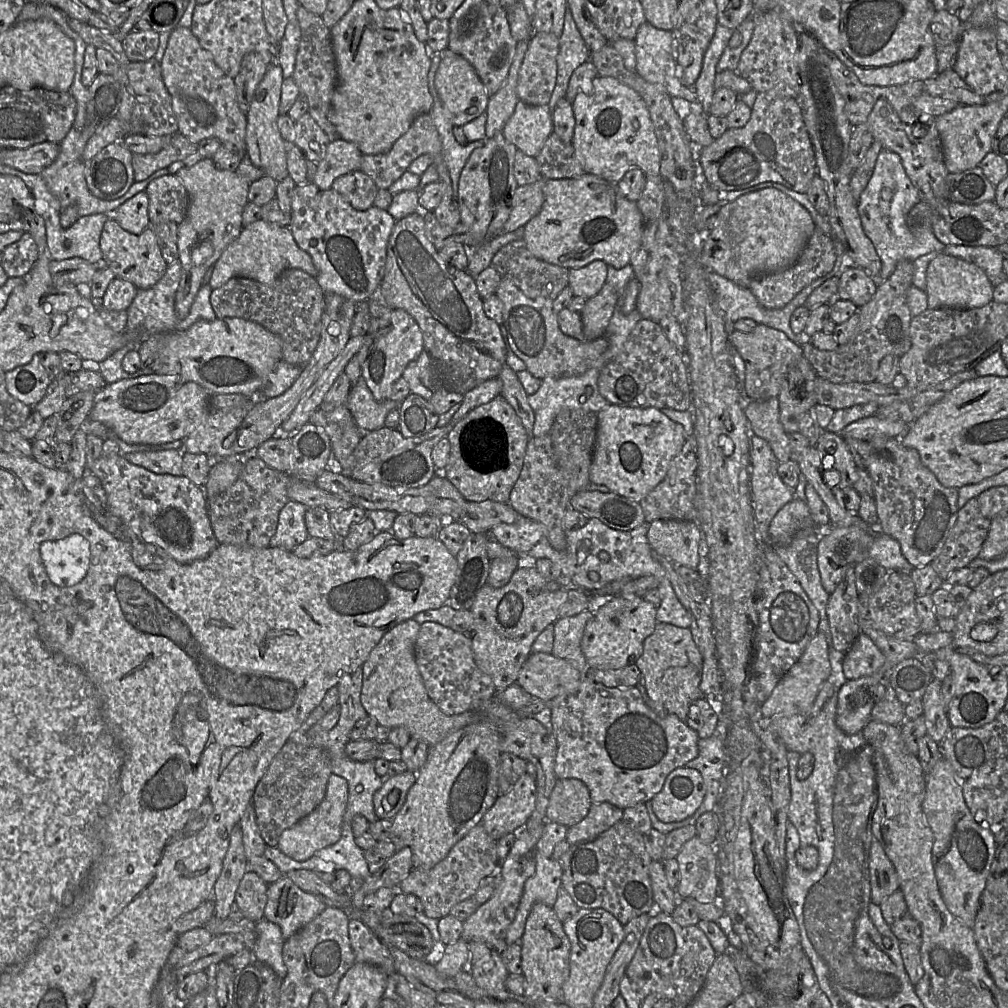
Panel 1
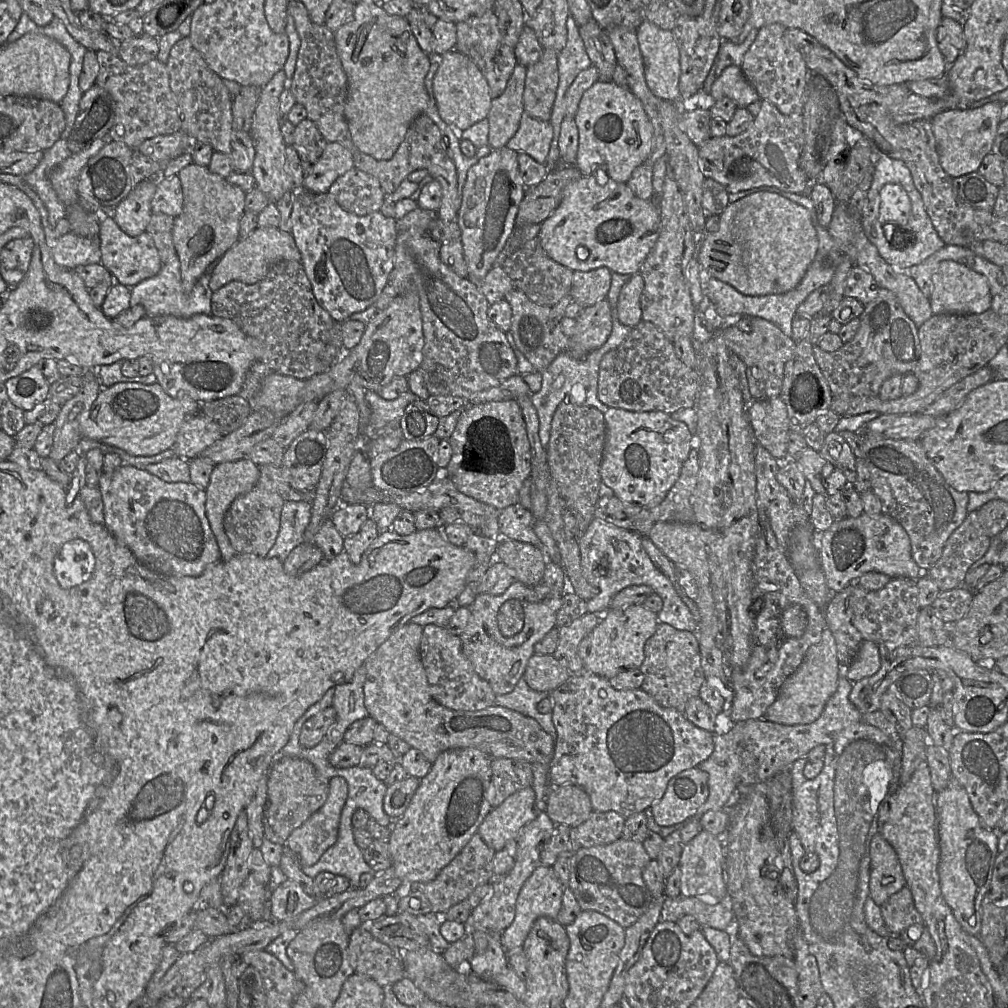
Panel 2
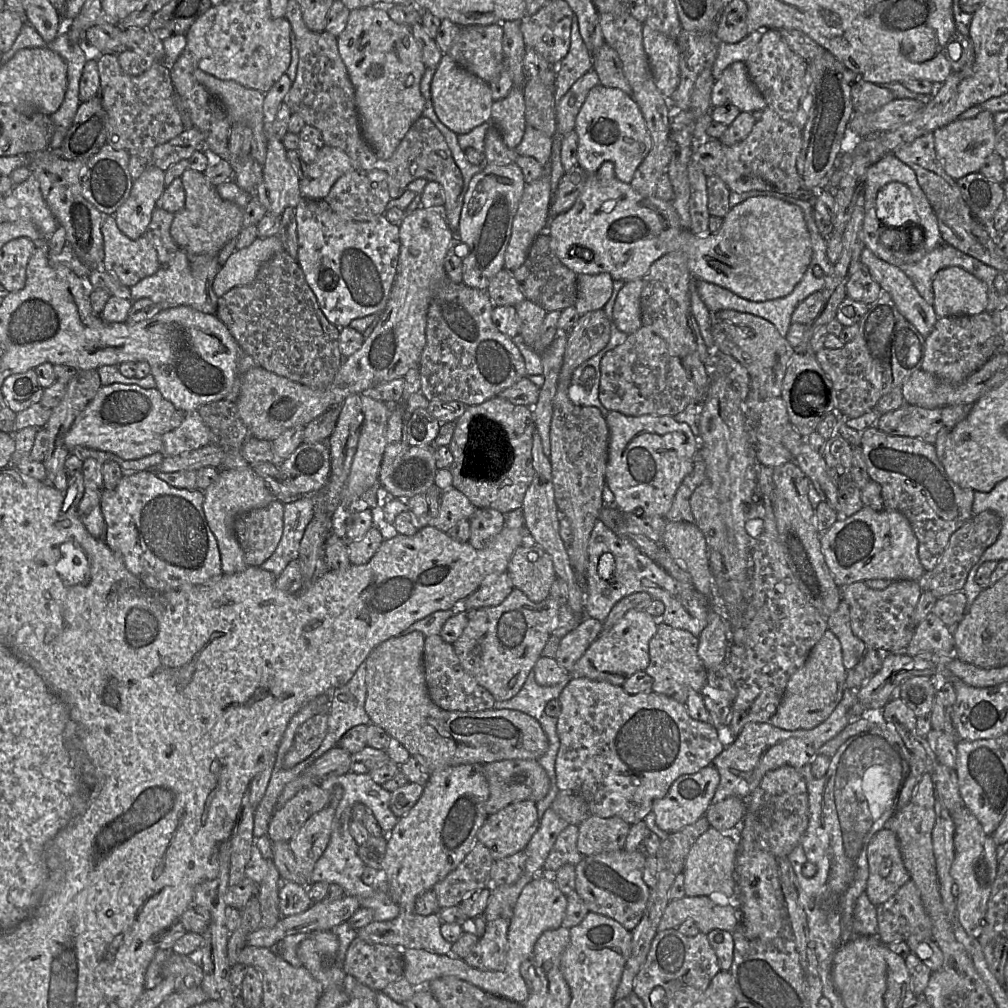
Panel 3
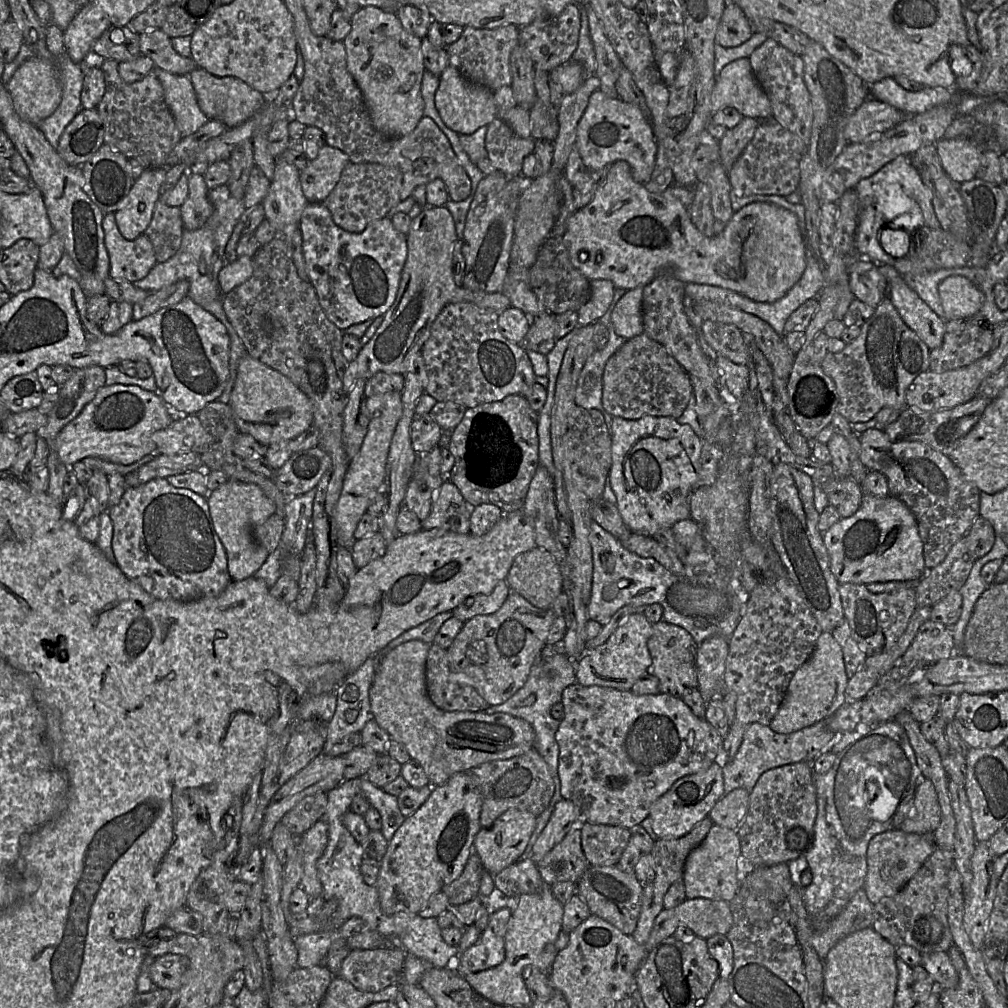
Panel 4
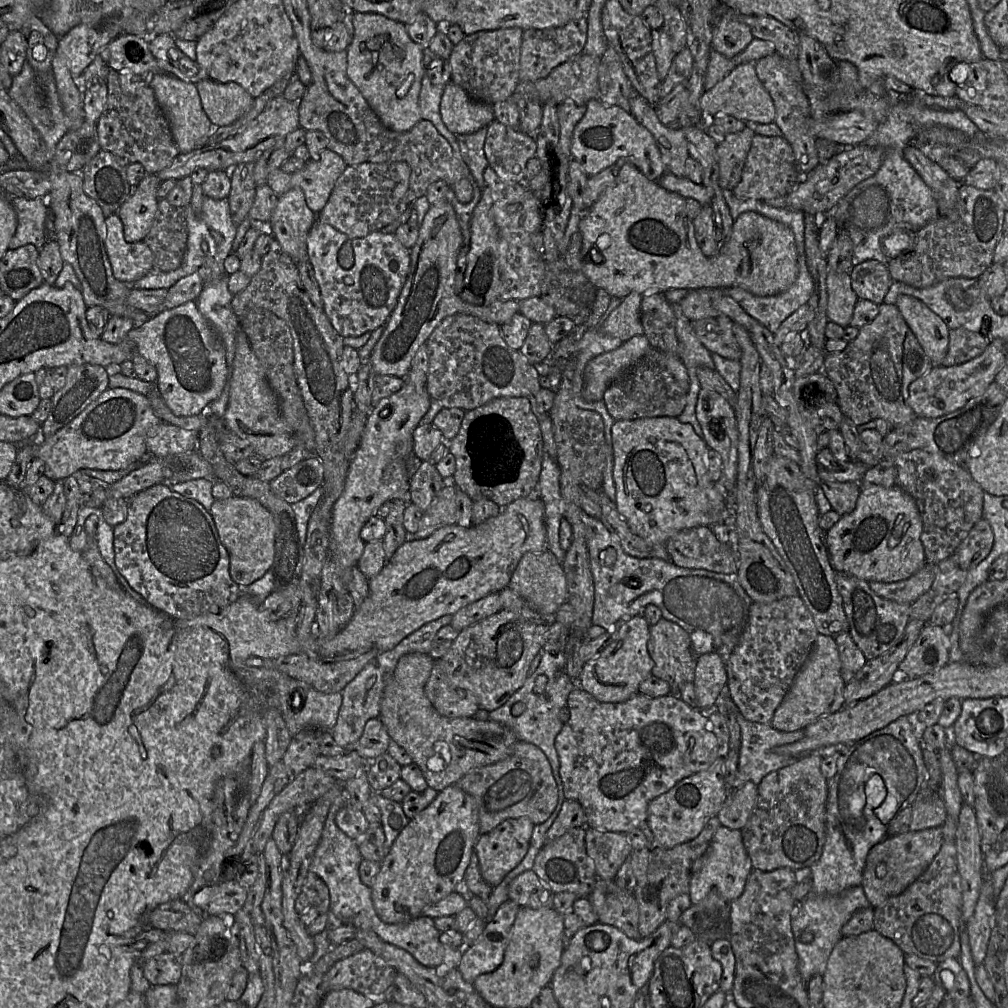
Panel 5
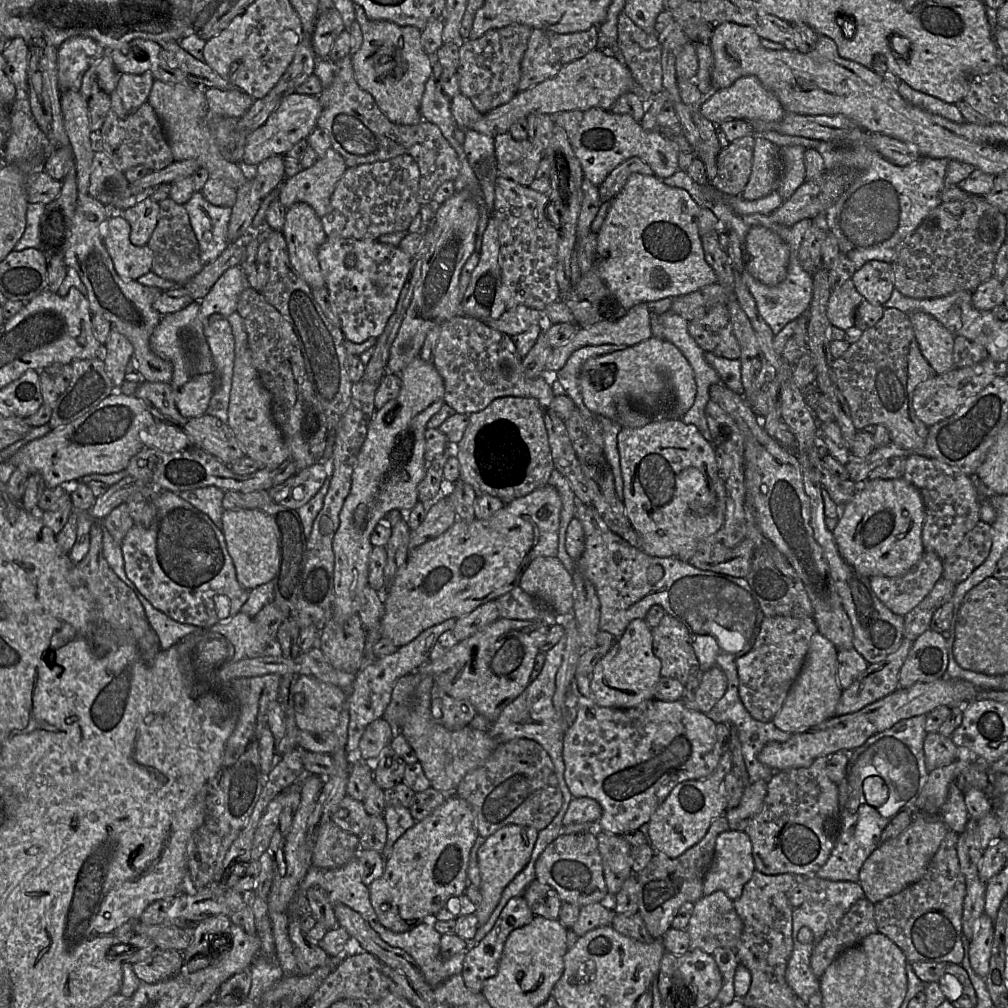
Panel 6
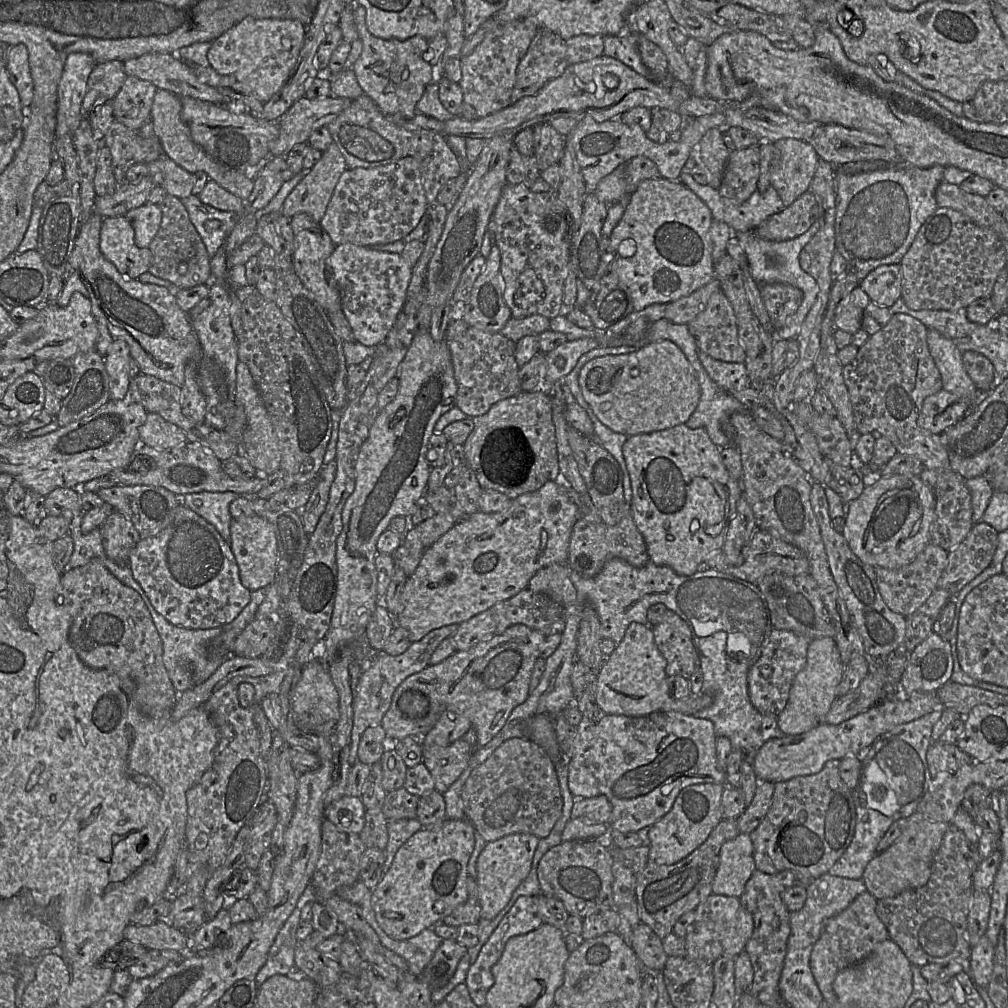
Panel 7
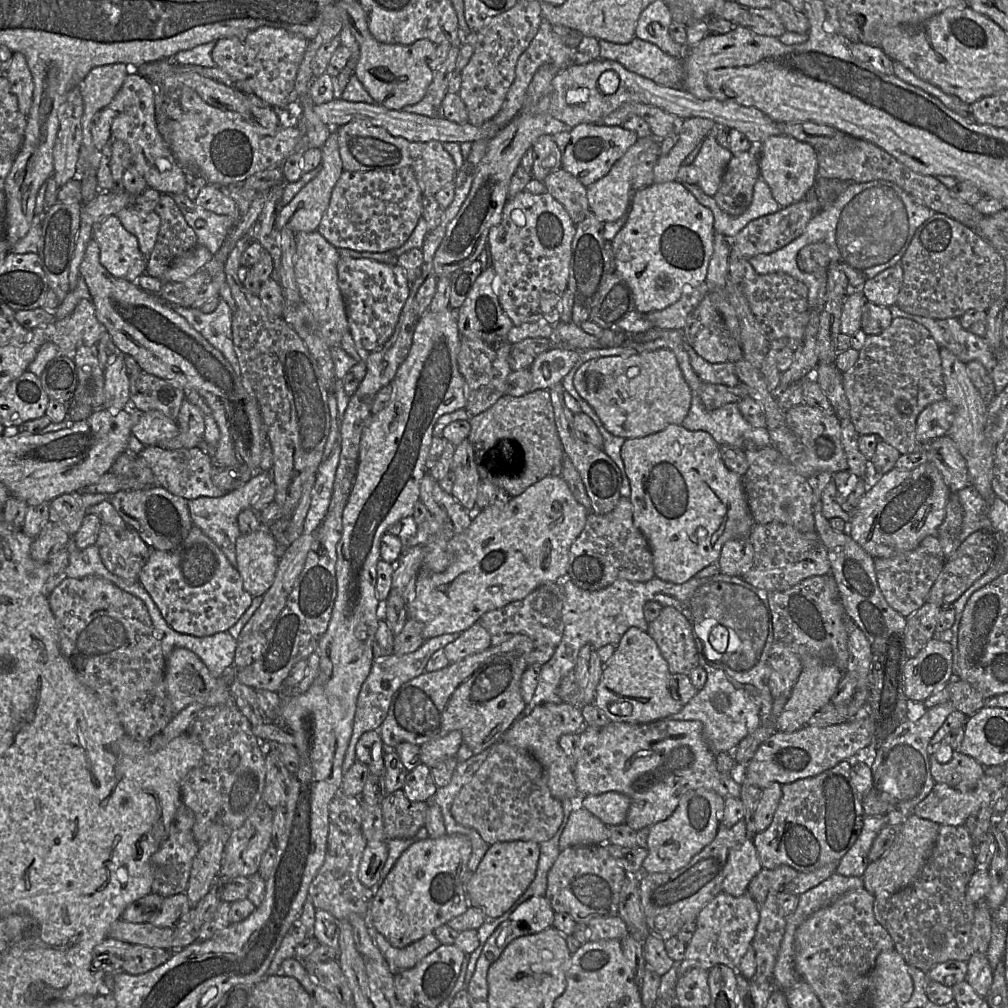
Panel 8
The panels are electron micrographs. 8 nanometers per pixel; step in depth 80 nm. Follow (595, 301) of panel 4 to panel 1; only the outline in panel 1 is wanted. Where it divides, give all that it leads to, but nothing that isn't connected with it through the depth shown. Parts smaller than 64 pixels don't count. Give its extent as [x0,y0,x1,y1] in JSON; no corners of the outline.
[569,260,608,299]

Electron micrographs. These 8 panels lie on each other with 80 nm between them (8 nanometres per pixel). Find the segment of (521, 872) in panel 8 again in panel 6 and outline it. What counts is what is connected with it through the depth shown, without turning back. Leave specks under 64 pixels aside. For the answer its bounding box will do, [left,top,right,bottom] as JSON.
[476,824,538,927]

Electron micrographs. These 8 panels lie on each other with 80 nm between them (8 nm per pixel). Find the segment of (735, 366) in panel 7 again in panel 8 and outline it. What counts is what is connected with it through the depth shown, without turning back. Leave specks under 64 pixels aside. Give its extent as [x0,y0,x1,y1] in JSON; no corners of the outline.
[685,342,739,387]

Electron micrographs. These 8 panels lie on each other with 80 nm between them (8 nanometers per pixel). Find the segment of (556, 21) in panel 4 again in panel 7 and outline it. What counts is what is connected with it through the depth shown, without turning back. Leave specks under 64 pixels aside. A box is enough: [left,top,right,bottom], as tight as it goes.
[510,28,604,103]

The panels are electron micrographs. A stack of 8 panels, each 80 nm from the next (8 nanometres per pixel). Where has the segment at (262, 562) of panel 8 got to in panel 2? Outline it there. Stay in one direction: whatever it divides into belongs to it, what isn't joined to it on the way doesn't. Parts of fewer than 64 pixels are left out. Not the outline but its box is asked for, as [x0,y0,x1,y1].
[205,458,259,561]

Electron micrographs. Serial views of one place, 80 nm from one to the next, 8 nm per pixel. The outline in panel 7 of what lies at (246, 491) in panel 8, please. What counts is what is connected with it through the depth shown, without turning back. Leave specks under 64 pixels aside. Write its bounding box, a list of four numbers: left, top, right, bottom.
[182,492,240,543]

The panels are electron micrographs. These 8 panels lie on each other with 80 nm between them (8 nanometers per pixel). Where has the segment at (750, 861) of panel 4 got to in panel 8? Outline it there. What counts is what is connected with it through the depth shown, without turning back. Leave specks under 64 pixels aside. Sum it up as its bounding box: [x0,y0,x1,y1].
[751,761,864,872]

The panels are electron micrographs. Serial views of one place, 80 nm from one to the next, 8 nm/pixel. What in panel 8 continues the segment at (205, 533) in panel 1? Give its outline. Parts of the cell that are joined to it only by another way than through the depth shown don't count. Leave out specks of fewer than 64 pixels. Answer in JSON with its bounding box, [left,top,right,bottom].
[137,525,253,637]

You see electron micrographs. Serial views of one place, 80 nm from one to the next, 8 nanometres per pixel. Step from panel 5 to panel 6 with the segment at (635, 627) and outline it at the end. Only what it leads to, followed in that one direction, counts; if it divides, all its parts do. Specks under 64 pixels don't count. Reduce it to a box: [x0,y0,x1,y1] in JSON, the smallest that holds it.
[590,619,661,709]

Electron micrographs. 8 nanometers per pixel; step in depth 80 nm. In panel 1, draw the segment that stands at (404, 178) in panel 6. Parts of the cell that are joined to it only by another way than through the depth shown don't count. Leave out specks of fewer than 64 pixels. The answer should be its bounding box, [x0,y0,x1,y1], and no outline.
[331,170,379,211]

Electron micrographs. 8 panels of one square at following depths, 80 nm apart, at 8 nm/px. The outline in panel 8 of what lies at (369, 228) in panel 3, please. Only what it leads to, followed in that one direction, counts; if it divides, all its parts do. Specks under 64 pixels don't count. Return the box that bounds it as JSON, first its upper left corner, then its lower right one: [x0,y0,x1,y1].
[337,256,410,352]

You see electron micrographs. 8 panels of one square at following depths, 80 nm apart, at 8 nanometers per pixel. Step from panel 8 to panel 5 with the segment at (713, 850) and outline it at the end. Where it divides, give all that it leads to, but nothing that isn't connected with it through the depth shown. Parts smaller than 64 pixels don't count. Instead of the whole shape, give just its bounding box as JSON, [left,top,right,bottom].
[634,817,720,938]

